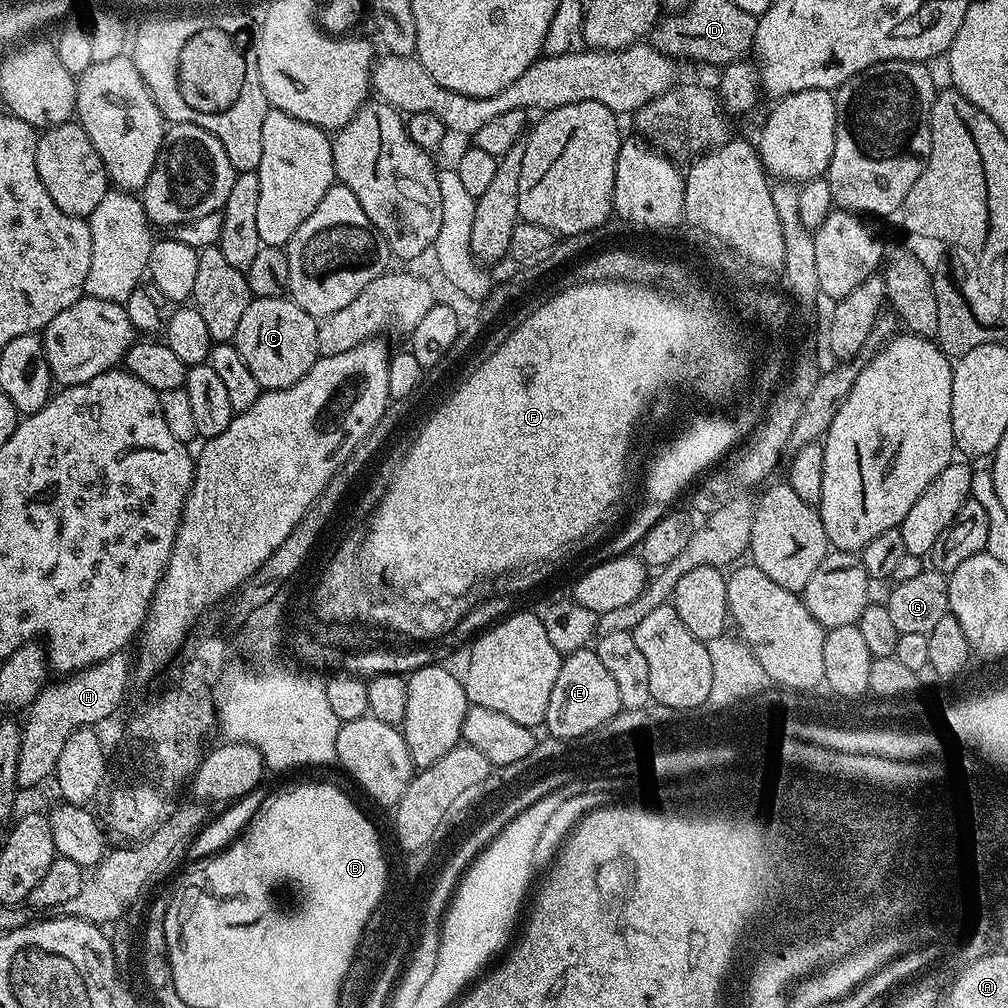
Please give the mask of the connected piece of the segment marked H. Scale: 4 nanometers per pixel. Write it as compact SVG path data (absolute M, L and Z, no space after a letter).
M127 651L110 654L102 662L92 664L81 672L65 675L57 684L45 683L36 701L26 710L22 720L24 737L22 750L18 754L18 774L16 783L21 789L36 788L44 779L51 777L58 766L58 757L62 755L62 746L66 738L80 728L100 726L120 708L124 695L128 692L128 679L134 672L134 664L128 661Z

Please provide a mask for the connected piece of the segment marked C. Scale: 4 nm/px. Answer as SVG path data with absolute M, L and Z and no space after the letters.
M255 297L246 306L242 318L238 321L235 346L242 354L242 362L250 366L250 374L258 378L261 389L289 388L308 373L310 366L320 356L318 350L317 317L306 314L290 298Z

